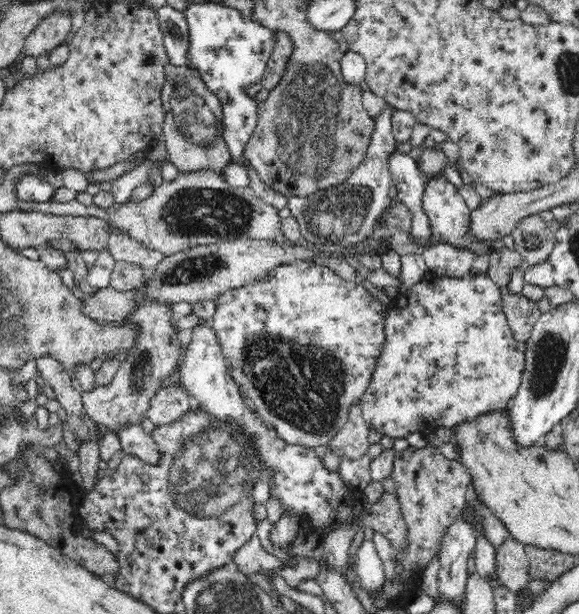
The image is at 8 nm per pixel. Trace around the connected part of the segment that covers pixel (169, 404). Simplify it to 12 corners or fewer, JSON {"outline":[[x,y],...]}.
{"outline":[[161,387],[145,416],[156,426],[182,418],[190,396],[182,387]]}

